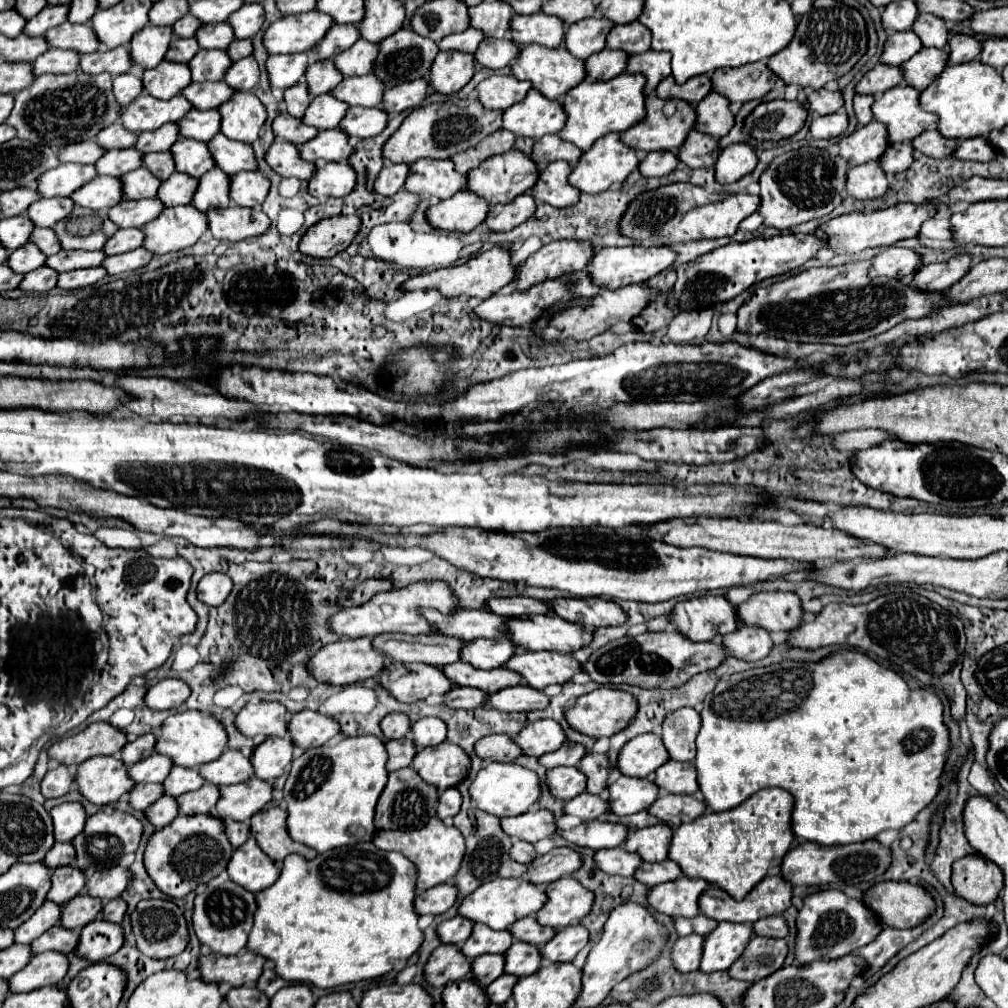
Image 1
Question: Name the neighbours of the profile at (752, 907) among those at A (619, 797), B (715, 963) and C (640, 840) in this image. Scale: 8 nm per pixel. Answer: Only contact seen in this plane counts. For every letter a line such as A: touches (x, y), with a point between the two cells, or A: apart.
A: apart
B: touches (734, 923)
C: apart

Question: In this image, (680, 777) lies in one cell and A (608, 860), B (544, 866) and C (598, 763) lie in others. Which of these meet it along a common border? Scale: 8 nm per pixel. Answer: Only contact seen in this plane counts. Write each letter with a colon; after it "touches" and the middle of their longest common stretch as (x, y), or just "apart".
A: apart
B: apart
C: apart

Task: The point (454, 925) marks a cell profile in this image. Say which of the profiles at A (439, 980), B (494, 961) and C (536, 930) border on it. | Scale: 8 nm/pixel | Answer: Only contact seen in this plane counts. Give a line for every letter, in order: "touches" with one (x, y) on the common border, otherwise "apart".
A: touches (451, 943)
B: apart
C: apart

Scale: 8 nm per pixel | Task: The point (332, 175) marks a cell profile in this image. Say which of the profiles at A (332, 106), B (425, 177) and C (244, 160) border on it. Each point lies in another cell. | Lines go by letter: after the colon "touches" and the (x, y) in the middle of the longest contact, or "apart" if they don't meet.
A: apart
B: apart
C: apart

